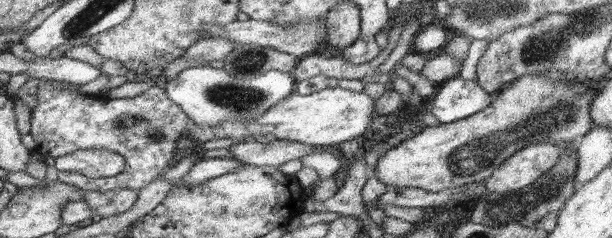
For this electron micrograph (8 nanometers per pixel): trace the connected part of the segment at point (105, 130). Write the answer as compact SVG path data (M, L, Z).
M49 80L39 83L37 89L37 105L32 108L30 115L30 134L36 143L35 151L45 158L57 158L79 149L108 149L124 157L124 170L115 177L97 179L87 179L87 176L75 177L75 183L79 183L77 187L83 187L87 191L105 193L121 188L138 191L144 188L165 173L165 169L169 167L169 159L173 157L173 145L177 145L177 139L190 128L187 125L189 116L182 106L171 101L171 98L167 97L166 90L157 85L141 94L138 93L135 97L125 99L106 99L83 94L73 84L66 84L60 89Z

